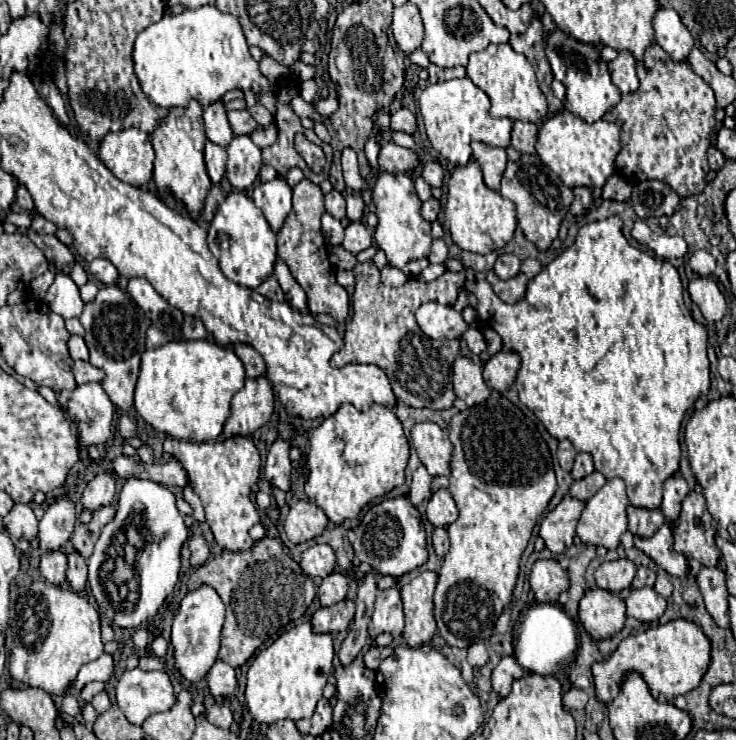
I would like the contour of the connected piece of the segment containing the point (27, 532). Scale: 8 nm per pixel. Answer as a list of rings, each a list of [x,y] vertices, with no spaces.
[[[15,504],[3,518],[3,528],[11,538],[33,540],[37,536],[37,518],[29,504]]]

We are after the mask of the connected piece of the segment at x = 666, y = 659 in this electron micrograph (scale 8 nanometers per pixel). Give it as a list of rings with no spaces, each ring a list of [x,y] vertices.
[[[671,620],[657,628],[627,636],[619,648],[605,662],[609,668],[609,698],[613,700],[619,692],[619,684],[627,672],[637,672],[647,682],[651,696],[659,702],[673,702],[679,694],[687,694],[701,682],[711,662],[711,644],[703,630],[689,620]]]

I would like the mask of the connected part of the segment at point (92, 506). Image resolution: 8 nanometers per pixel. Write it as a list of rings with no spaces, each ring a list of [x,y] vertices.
[[[101,472],[83,490],[81,506],[85,510],[95,512],[97,508],[109,506],[113,502],[113,498],[115,498],[115,480],[109,472]]]

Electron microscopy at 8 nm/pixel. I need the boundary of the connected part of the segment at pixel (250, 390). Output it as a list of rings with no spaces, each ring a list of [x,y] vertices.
[[[267,376],[247,378],[245,386],[231,400],[231,414],[225,422],[223,436],[251,436],[255,430],[269,422],[273,404],[275,396],[267,382]]]

